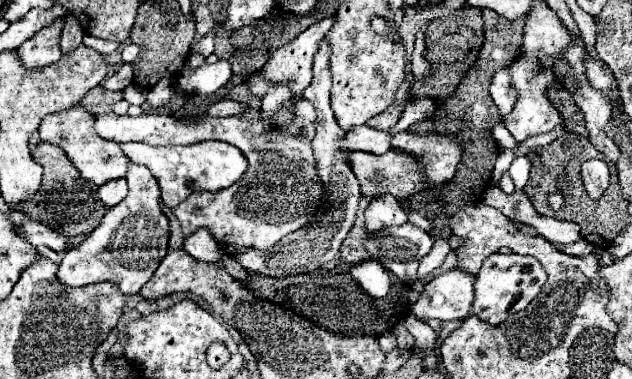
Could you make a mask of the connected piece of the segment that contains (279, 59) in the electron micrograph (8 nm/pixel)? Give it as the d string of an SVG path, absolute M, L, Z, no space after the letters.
M324 18L316 24L312 24L310 28L306 28L302 34L298 34L292 42L288 42L286 46L278 48L272 52L272 56L268 58L268 62L264 64L264 68L260 70L260 74L252 74L246 84L248 84L248 90L250 90L250 96L256 98L256 100L262 100L270 88L270 84L284 84L290 88L292 96L294 98L302 98L304 96L304 88L310 84L312 80L312 58L314 58L314 52L318 48L318 42L322 40L322 36L332 28L334 24L334 18Z

